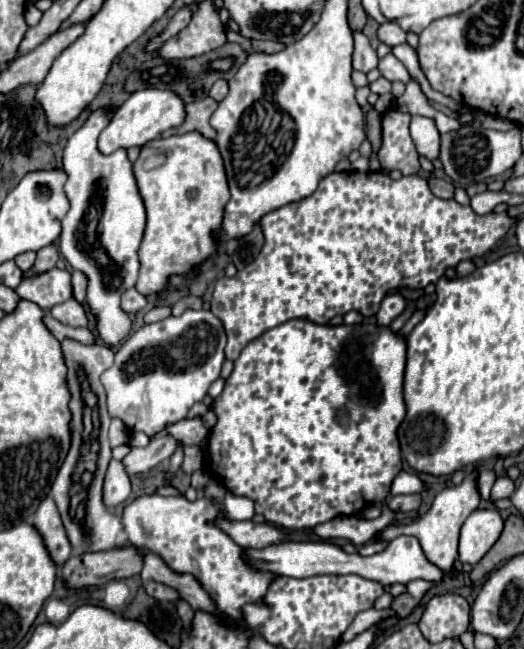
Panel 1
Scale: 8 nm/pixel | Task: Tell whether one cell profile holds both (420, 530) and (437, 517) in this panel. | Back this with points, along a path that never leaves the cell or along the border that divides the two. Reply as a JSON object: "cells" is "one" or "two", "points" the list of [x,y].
{"cells":"one","points":[[426,520]]}

